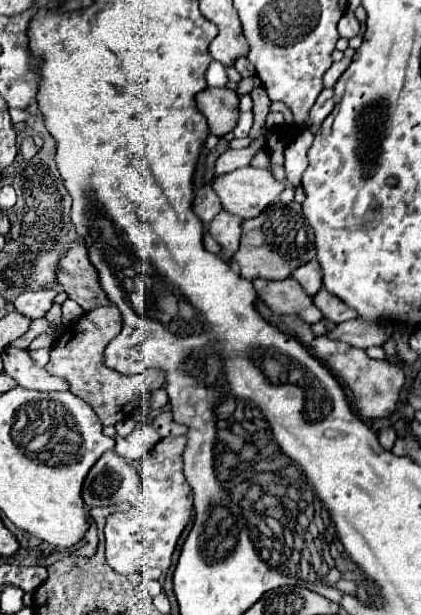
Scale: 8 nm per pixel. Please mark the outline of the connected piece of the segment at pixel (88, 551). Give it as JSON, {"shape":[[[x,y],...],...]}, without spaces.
{"shape":[[[89,516],[90,526],[84,535],[86,544],[79,549],[81,557],[91,557],[95,553],[98,545],[97,527],[93,519]]]}

